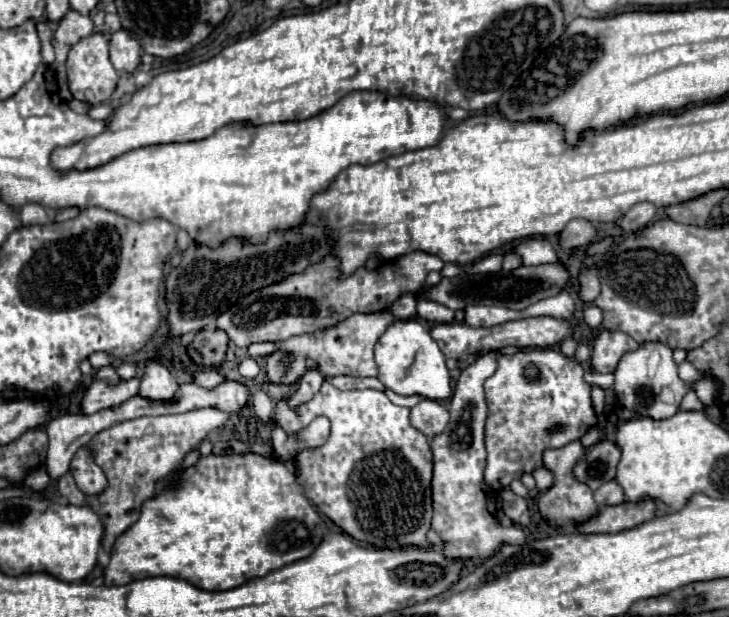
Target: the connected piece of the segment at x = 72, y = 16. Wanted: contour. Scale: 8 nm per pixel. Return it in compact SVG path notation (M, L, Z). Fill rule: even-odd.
M69 10L61 22L59 22L59 28L55 32L55 38L53 38L53 48L55 48L55 72L63 72L63 66L65 66L65 60L67 60L67 52L71 46L75 46L81 38L89 36L93 32L93 22L89 16L81 16L79 12L75 10Z

